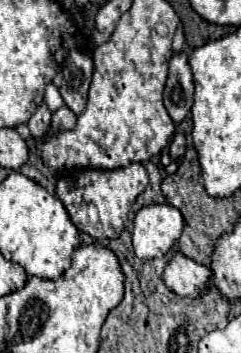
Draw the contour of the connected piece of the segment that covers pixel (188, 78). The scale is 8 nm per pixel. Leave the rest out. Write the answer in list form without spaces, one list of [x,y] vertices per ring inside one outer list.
[[[176,54],[170,60],[168,80],[164,88],[164,106],[174,124],[180,124],[190,112],[192,94],[194,94],[194,82],[186,54]]]

